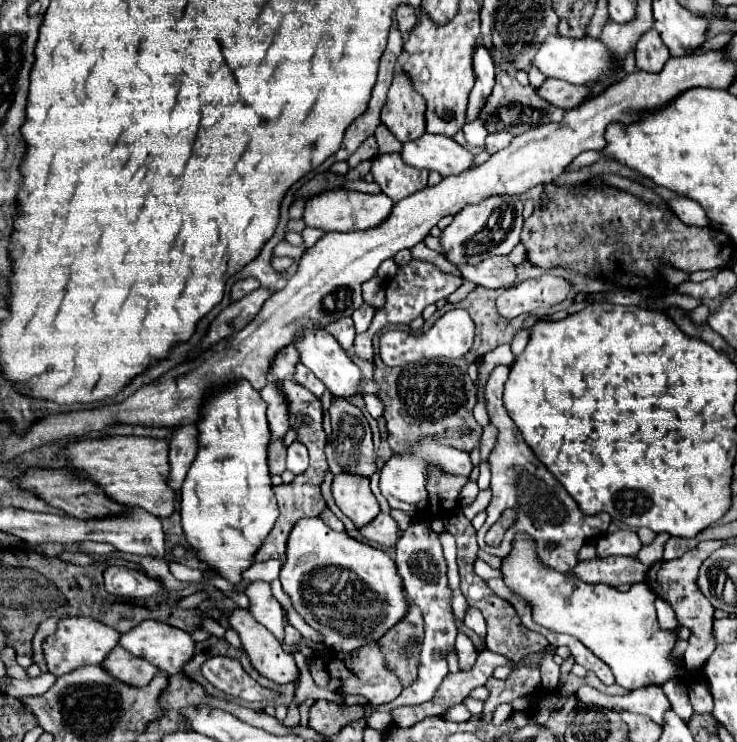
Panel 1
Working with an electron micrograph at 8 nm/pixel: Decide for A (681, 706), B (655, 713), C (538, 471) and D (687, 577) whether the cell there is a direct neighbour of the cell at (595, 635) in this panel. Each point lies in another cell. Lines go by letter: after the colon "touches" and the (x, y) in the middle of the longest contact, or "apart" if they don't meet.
A: touches (674, 679)
B: touches (646, 686)
C: touches (535, 552)
D: touches (691, 668)

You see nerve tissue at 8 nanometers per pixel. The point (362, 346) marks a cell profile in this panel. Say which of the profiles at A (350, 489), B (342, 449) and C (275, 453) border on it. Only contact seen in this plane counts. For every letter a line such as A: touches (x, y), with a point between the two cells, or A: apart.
A: apart
B: apart
C: apart

